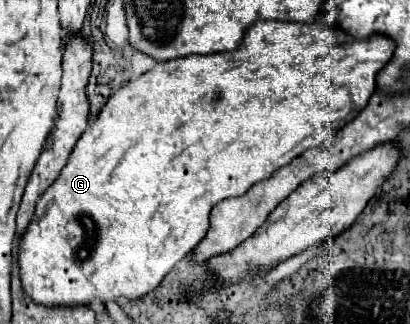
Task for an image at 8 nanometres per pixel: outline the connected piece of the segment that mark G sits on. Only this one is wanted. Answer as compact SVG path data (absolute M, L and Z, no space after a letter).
M322 18L316 20L314 24L272 20L252 24L244 34L242 46L238 46L232 52L218 52L206 56L194 54L186 58L158 62L152 70L148 70L140 78L130 80L110 96L110 100L100 110L96 122L92 122L76 142L68 158L68 164L62 168L60 176L36 202L34 216L26 232L18 240L18 266L24 294L32 302L42 304L46 308L92 306L94 300L106 306L108 302L118 302L120 296L124 296L126 300L144 298L164 280L164 276L174 268L176 262L180 262L190 250L194 250L200 244L200 240L208 232L210 224L208 214L218 202L222 202L224 198L244 196L250 190L250 186L270 178L278 168L290 164L296 156L300 156L308 148L316 148L324 144L328 138L332 138L346 124L348 116L350 120L354 120L354 114L358 114L372 96L376 88L376 74L388 64L392 52L394 44L390 44L386 36L374 36L374 40L354 40L352 36L346 36L338 26L332 26Z

